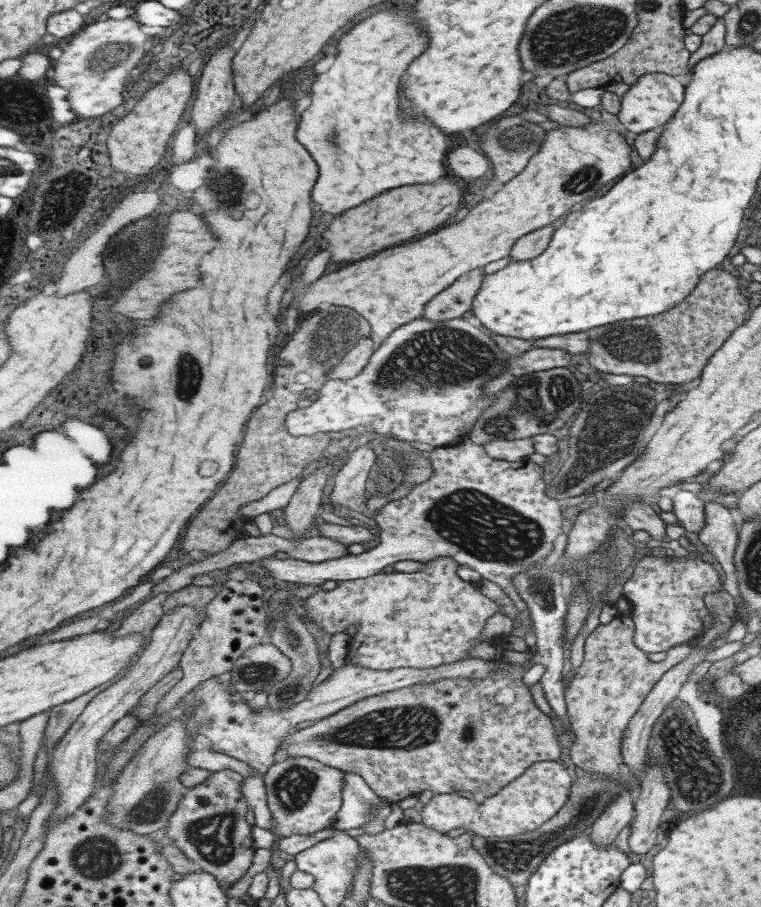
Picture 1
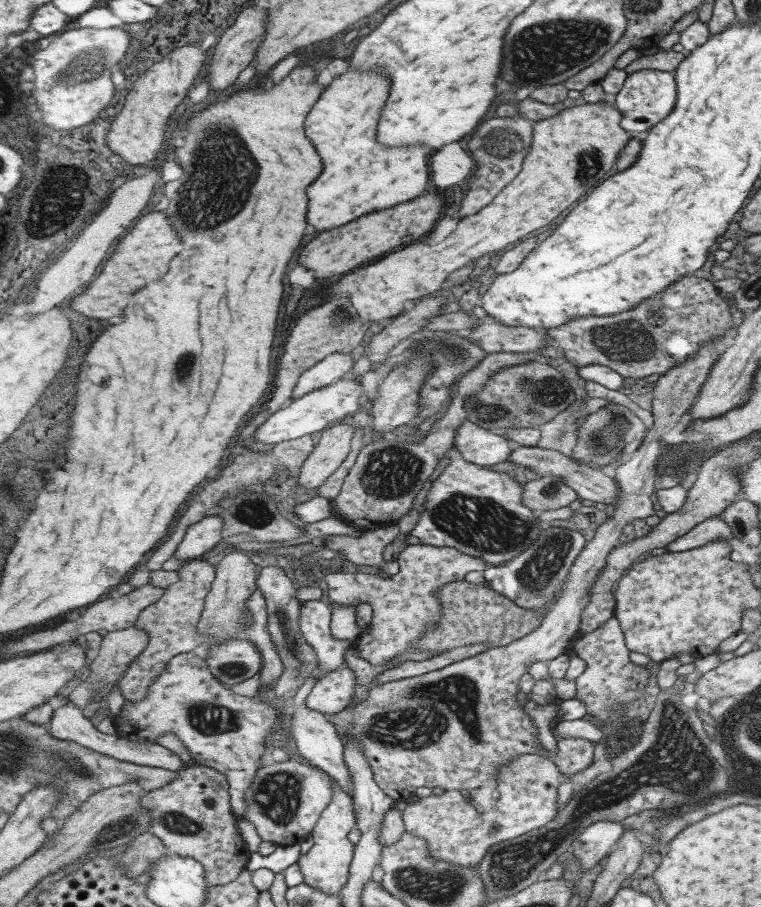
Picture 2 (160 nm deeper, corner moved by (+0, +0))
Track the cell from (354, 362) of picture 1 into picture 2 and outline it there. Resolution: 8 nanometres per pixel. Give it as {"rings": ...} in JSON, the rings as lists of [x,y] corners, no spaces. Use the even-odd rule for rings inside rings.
{"rings":[[[336,352],[318,362],[312,369],[302,372],[297,386],[294,388],[294,398],[301,398],[314,390],[335,384],[349,375],[353,368],[353,358],[344,352]]]}

